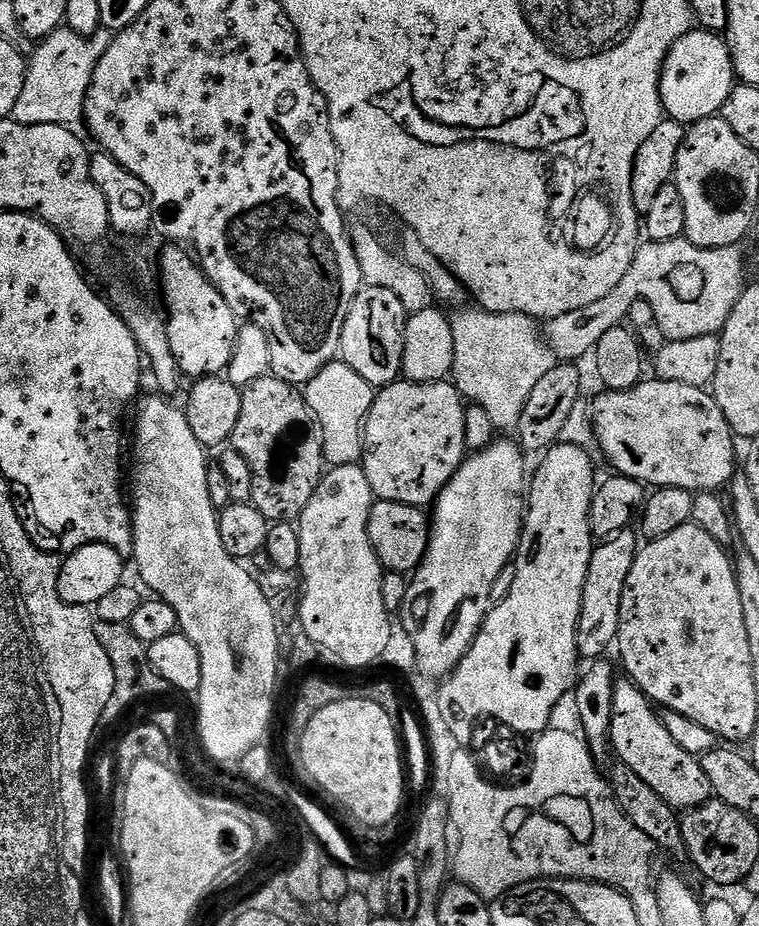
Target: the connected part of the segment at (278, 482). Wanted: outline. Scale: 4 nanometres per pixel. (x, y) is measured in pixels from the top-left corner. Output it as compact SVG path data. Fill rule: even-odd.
M271 374L249 384L242 391L242 414L238 414L238 426L234 426L230 444L234 451L246 458L246 462L250 462L250 470L254 474L254 490L250 503L269 522L299 521L302 510L306 510L310 498L314 498L314 492L318 490L326 471L322 426L304 401L301 389L282 382Z

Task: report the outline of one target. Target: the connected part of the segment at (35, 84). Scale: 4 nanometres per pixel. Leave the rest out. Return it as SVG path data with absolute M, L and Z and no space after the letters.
M67 26L59 28L41 41L35 48L36 52L29 57L27 63L27 77L24 79L22 94L15 103L11 117L20 125L62 125L64 127L74 126L83 119L85 96L89 92L90 82L93 80L94 70L103 54L109 49L113 33L108 29L101 28L93 36L82 36L76 34Z

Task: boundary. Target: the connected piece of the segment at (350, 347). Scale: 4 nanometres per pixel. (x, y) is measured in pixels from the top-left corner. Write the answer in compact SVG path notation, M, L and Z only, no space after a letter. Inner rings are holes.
M361 288L354 298L354 306L350 306L350 314L346 314L346 326L342 326L342 342L340 356L343 363L349 364L373 389L379 390L401 379L404 367L402 366L402 346L406 338L406 322L410 313L402 306L402 301L391 290L381 288Z

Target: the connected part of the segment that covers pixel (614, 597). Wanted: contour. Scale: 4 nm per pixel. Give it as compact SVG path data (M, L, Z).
M625 530L617 536L597 543L592 549L576 635L576 648L580 651L581 657L603 657L607 653L604 651L616 644L616 635L620 629L622 590L626 590L626 578L630 578L630 566L634 566L636 561L638 551L636 540L638 541L638 536L635 531Z

